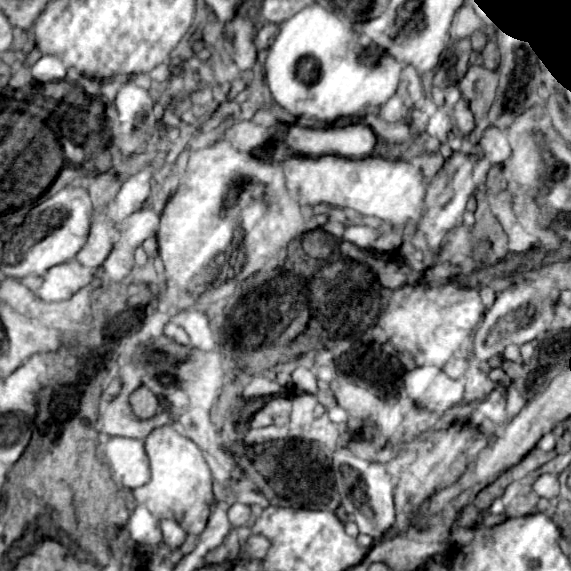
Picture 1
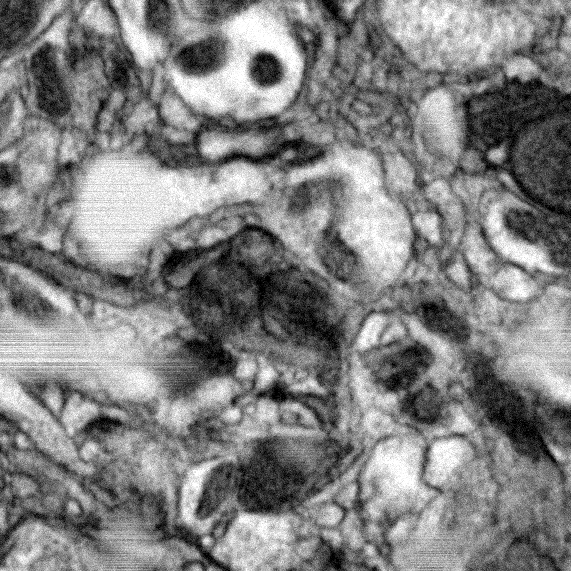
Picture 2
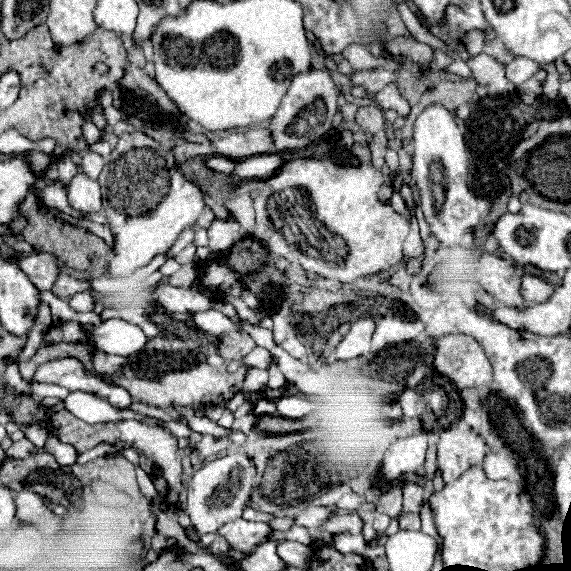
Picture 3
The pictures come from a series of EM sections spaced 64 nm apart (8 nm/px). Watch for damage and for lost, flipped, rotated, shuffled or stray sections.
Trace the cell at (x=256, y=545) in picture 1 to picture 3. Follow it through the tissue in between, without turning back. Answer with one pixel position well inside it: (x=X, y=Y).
(x=293, y=554)

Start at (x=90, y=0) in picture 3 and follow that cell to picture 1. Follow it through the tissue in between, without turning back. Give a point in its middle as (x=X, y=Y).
(x=464, y=22)

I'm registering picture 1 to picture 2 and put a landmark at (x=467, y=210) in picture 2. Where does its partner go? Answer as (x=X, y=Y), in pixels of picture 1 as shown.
(x=103, y=210)

